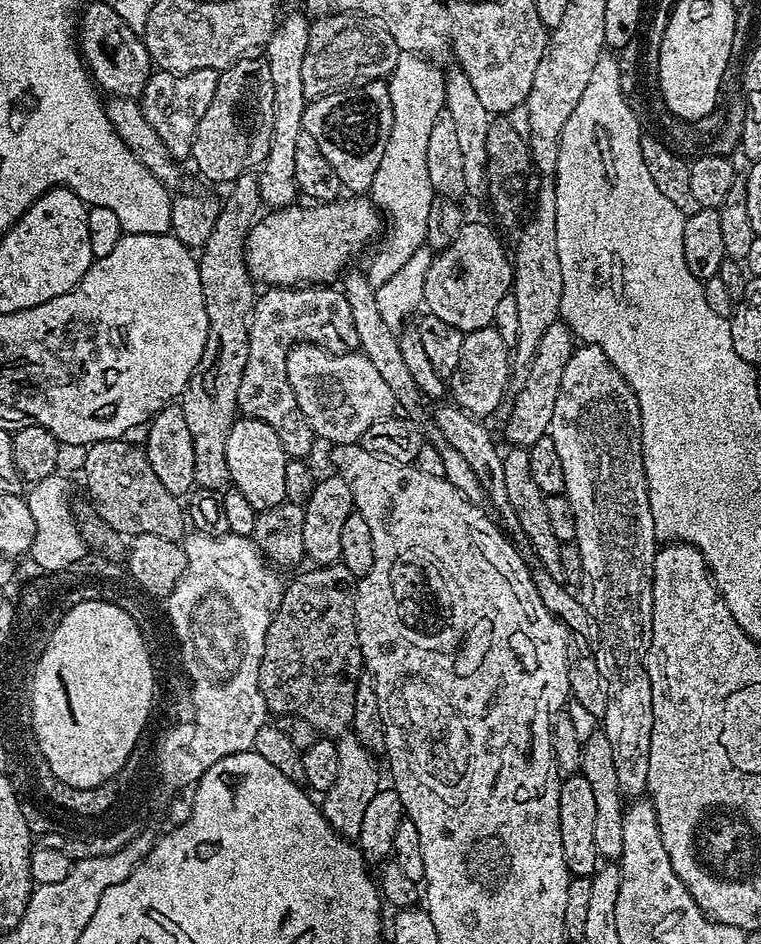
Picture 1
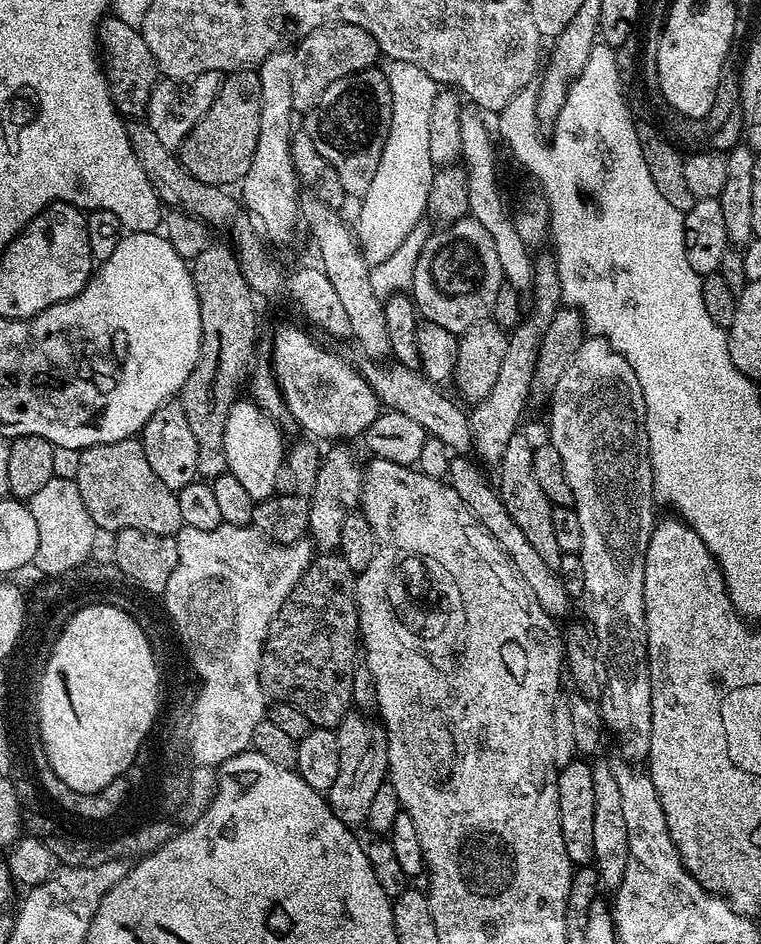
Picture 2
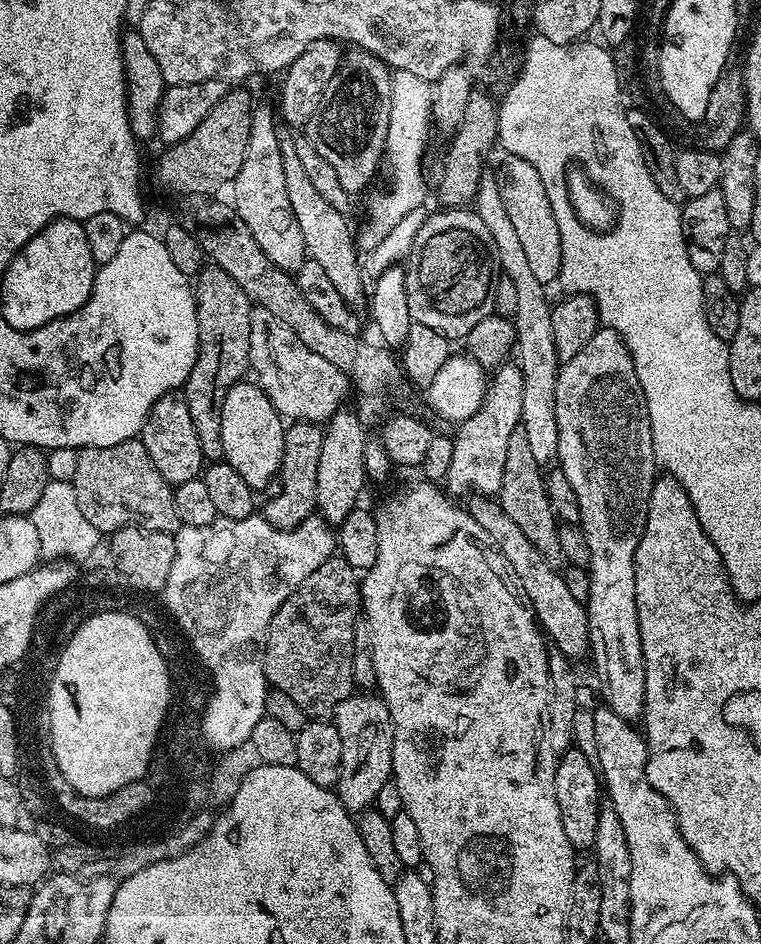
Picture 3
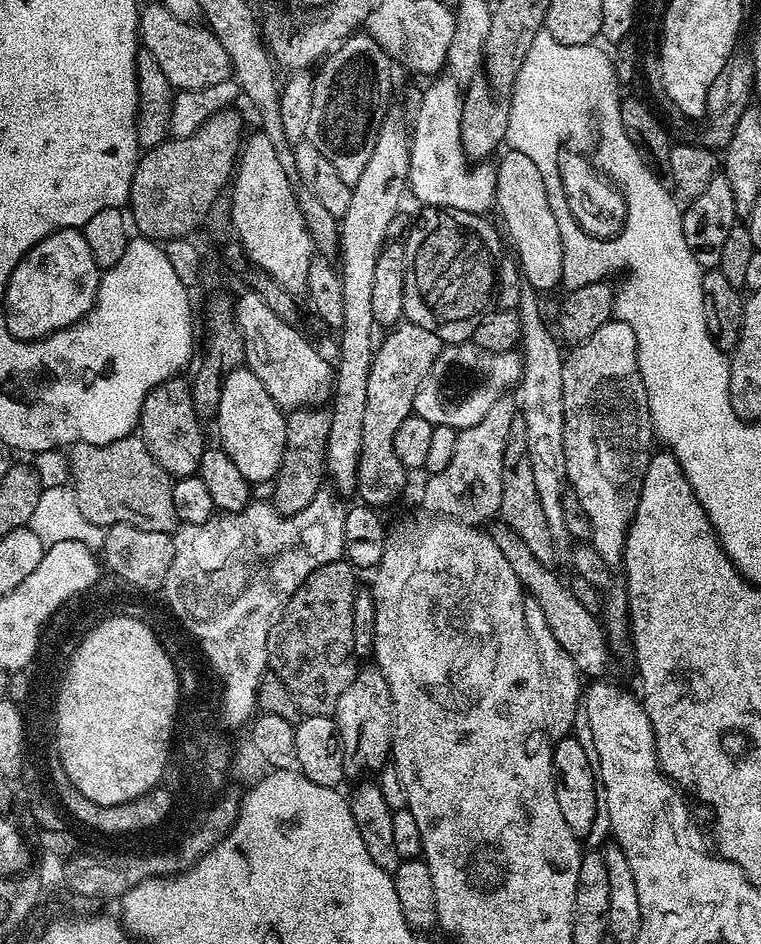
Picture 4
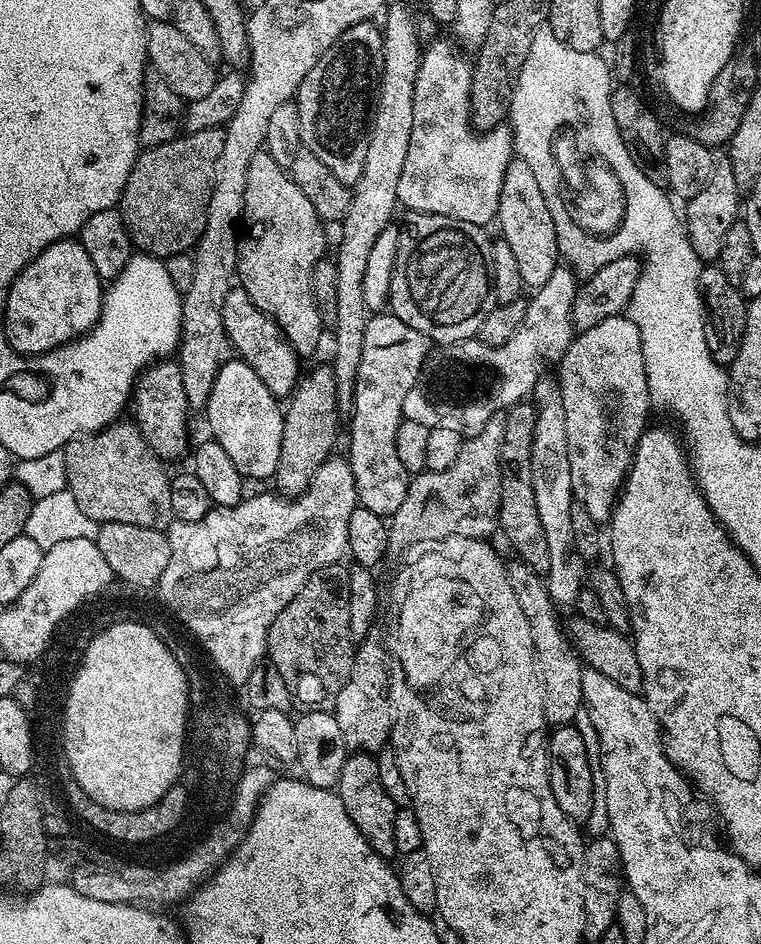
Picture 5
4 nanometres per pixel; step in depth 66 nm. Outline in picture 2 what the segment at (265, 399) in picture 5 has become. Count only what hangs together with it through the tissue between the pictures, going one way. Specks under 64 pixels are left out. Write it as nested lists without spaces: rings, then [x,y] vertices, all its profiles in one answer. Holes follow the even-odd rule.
[[[250,398],[237,399],[226,414],[226,434],[224,449],[228,471],[238,478],[239,484],[250,494],[255,502],[271,500],[277,495],[276,483],[280,480],[280,468],[286,464],[286,443],[280,437],[280,428],[273,417],[262,411]]]

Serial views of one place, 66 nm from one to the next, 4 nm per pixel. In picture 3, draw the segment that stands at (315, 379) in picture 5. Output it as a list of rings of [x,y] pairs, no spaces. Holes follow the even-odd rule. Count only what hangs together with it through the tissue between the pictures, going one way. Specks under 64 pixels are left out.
[[[292,422],[284,429],[284,457],[278,473],[279,483],[284,483],[280,493],[268,500],[262,515],[270,526],[281,530],[296,528],[306,517],[316,512],[316,483],[318,482],[318,458],[322,454],[324,428],[319,424]]]

